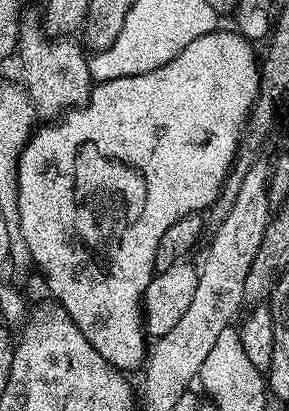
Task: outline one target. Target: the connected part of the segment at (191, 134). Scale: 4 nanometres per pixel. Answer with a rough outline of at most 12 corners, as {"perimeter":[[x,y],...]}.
{"perimeter":[[236,30],[94,83],[18,160],[50,297],[126,374],[167,226],[257,99]]}

